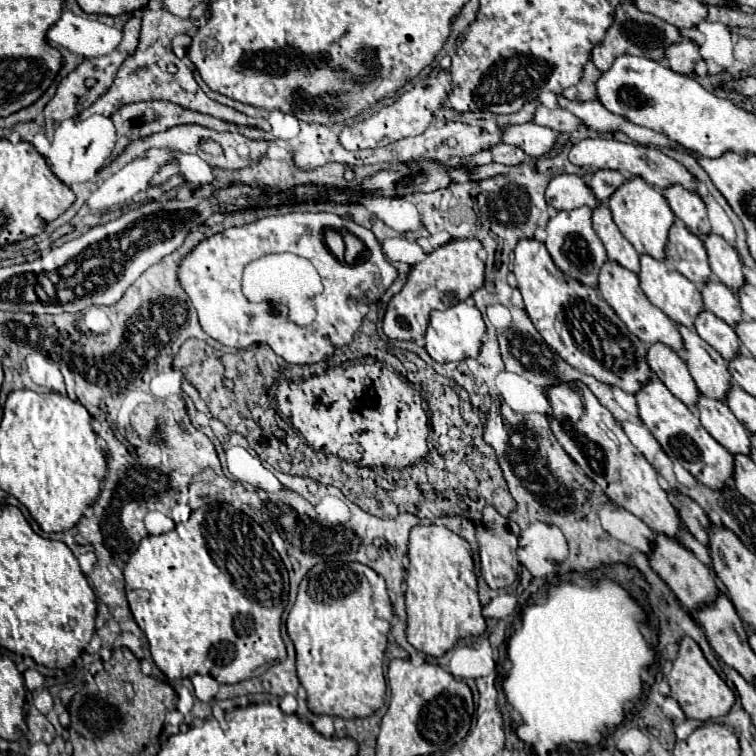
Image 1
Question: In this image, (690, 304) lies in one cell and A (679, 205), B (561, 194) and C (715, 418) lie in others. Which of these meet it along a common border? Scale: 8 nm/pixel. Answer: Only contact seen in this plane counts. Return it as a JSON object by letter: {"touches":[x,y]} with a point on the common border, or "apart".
{"A":"apart","B":"apart","C":"apart"}

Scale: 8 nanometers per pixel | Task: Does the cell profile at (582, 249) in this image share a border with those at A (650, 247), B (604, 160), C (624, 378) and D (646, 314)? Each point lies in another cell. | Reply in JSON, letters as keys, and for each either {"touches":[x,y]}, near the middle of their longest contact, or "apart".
{"A":"apart","B":"apart","C":{"touches":[565,271]},"D":{"touches":[598,272]}}

